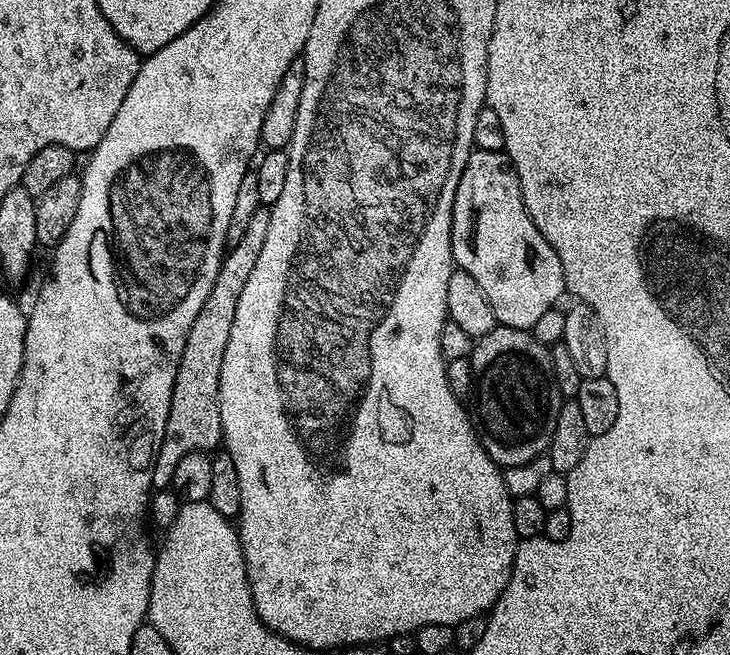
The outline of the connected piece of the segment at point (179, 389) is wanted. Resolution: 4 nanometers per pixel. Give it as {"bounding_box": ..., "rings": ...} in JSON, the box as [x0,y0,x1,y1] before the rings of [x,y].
{"bounding_box":[152,207,271,490],"rings":[[[271,207],[259,208],[254,218],[250,218],[250,226],[246,226],[242,242],[227,249],[224,261],[220,263],[218,278],[214,278],[214,286],[202,310],[198,310],[194,326],[190,326],[190,334],[186,338],[182,362],[178,366],[174,382],[174,394],[170,398],[170,414],[166,418],[164,441],[156,451],[156,461],[152,463],[153,489],[164,490],[171,485],[174,468],[178,466],[178,462],[182,462],[182,458],[186,458],[186,454],[211,453],[221,447],[224,435],[220,413],[222,357],[226,355],[226,342],[230,342],[234,313],[238,311],[238,298],[242,298],[242,290],[258,262],[258,254],[262,254],[263,244],[266,243],[266,230],[270,230],[271,213]]]}

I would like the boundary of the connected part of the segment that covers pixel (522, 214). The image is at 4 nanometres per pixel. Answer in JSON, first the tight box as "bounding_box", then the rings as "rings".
{"bounding_box":[452,150,565,330],"rings":[[[476,150],[468,157],[452,207],[452,262],[459,271],[470,274],[478,282],[482,294],[486,294],[486,302],[490,302],[490,310],[494,310],[497,325],[505,328],[530,330],[542,314],[557,307],[556,299],[565,295],[562,262],[554,246],[534,226],[524,205],[518,174],[504,152]]]}

